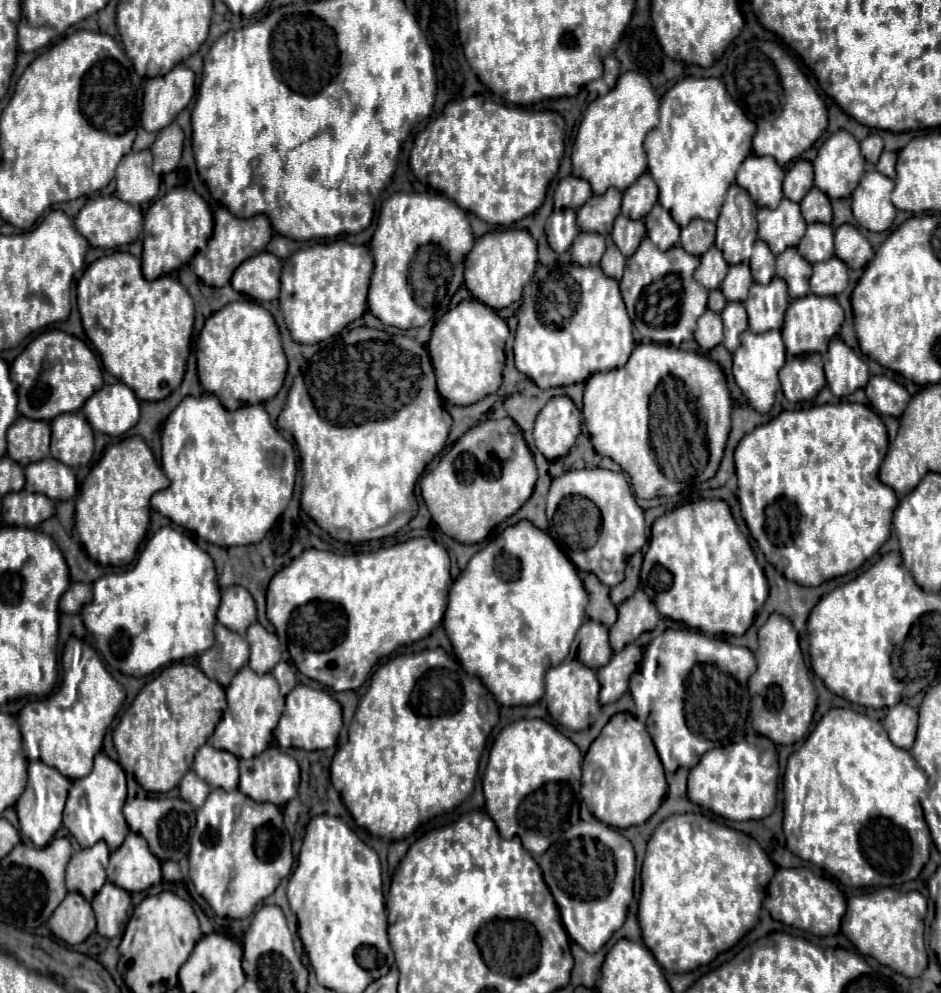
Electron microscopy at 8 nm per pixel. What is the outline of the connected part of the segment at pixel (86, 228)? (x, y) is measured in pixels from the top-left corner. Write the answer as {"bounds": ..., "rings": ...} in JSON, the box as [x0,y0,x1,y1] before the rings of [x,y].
{"bounds":[75,195,143,249],"rings":[[[95,195],[85,203],[85,207],[75,217],[75,227],[89,241],[91,247],[115,249],[115,247],[123,247],[123,245],[129,245],[135,239],[139,239],[139,235],[143,231],[143,215],[137,207],[123,203],[117,197]]]}

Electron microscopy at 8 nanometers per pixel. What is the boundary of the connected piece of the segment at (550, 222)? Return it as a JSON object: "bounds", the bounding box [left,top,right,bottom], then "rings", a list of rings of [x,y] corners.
{"bounds":[545,209,579,253],"rings":[[[575,209],[555,211],[545,221],[545,233],[547,233],[547,241],[555,253],[569,251],[575,235],[579,235],[579,227],[575,221]]]}

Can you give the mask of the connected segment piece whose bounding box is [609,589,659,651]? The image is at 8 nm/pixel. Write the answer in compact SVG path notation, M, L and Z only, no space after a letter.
M637 589L631 599L621 603L619 619L609 629L609 643L613 651L621 651L627 643L635 641L643 631L655 629L659 621L659 611L643 589Z

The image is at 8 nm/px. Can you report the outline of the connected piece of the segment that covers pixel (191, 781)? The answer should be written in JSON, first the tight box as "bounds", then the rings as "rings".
{"bounds":[179,769,209,807],"rings":[[[189,769],[181,779],[179,791],[181,791],[183,801],[191,803],[193,807],[201,807],[209,795],[209,785],[203,783],[203,779],[199,779],[193,769]]]}

